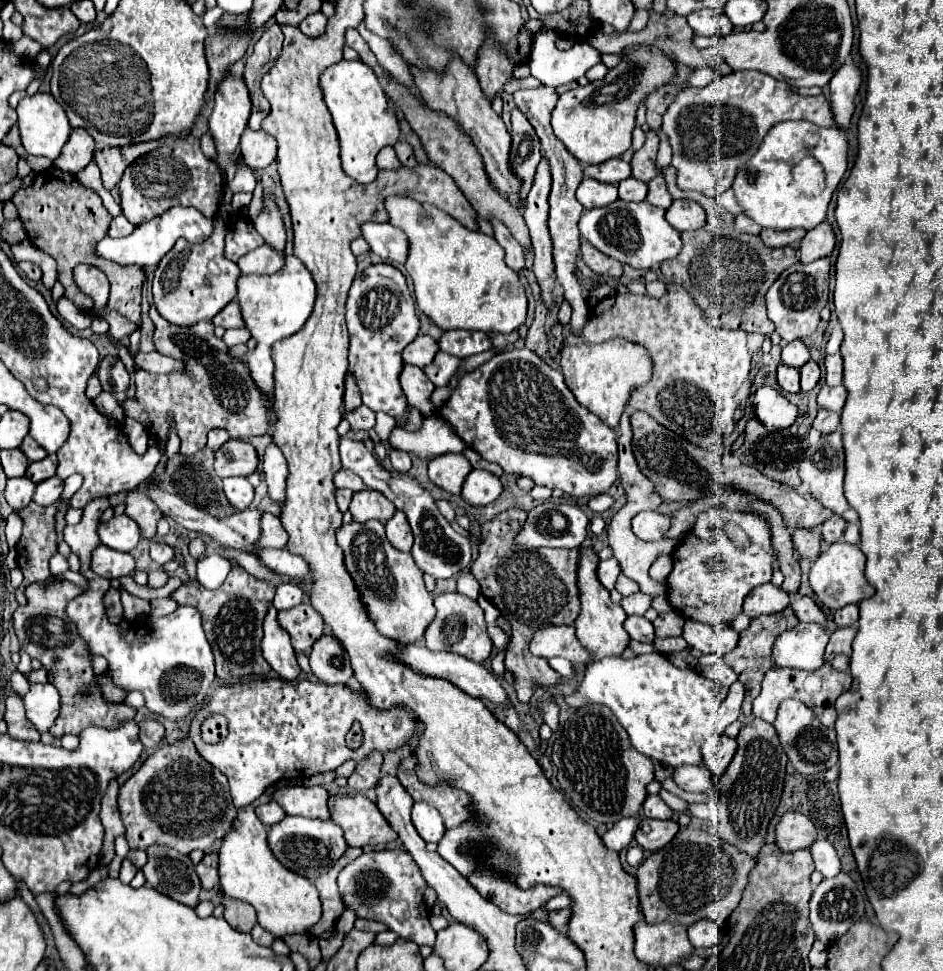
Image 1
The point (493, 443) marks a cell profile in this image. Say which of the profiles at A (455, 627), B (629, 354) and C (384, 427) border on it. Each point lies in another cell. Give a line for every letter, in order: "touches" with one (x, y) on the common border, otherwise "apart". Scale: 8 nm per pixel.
A: apart
B: touches (583, 405)
C: apart

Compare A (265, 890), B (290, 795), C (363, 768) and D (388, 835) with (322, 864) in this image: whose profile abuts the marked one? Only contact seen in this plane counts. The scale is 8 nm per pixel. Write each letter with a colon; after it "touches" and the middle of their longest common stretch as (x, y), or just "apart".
A: touches (282, 862)
B: touches (309, 817)
C: apart
D: touches (342, 831)

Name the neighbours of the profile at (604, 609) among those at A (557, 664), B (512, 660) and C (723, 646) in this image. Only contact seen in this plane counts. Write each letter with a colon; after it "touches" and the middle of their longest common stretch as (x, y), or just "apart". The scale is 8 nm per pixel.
A: apart
B: touches (578, 587)
C: apart

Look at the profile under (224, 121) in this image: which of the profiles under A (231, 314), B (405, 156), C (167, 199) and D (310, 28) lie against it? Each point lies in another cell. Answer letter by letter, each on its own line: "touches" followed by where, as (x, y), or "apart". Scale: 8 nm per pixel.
A: apart
B: apart
C: touches (220, 169)
D: apart

